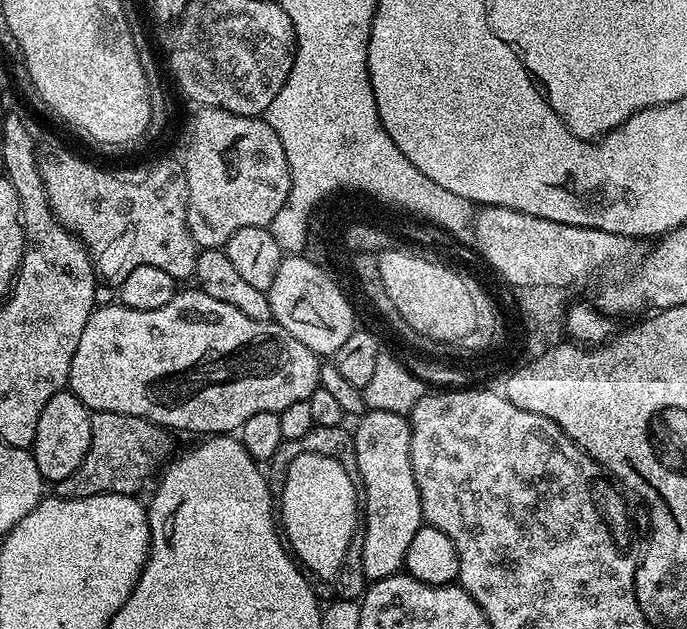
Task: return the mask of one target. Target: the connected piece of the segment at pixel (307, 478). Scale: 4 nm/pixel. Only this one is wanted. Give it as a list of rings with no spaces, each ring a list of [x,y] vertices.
[[[302,454],[287,468],[278,504],[282,506],[280,522],[285,539],[299,563],[311,575],[316,574],[322,580],[334,579],[358,530],[360,502],[356,482],[334,459],[320,454]]]

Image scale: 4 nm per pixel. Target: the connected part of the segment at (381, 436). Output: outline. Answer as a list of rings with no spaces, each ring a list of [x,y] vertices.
[[[371,410],[365,411],[357,424],[360,425],[354,428],[354,450],[358,454],[359,483],[362,485],[362,534],[364,530],[364,541],[360,544],[360,568],[368,575],[369,581],[381,580],[397,575],[404,568],[406,550],[410,550],[414,534],[418,534],[418,530],[424,524],[418,482],[414,482],[414,470],[410,462],[412,425],[409,417],[399,412]]]

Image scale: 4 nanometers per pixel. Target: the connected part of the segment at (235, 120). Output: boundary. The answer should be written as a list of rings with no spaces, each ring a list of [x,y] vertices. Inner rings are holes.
[[[201,107],[188,132],[188,149],[182,155],[188,187],[188,229],[197,249],[223,249],[234,230],[242,226],[268,228],[274,214],[282,210],[282,202],[290,194],[292,179],[288,173],[286,150],[278,142],[278,134],[260,116],[239,116],[221,108]]]

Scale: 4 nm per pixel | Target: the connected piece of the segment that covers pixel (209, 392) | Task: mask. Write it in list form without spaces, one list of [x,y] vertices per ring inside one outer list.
[[[193,290],[193,292],[177,291],[170,302],[152,310],[130,309],[121,302],[107,304],[104,308],[95,307],[86,322],[86,330],[82,330],[82,339],[78,341],[78,350],[74,350],[74,358],[70,362],[68,388],[92,412],[113,412],[127,416],[140,416],[151,424],[159,424],[165,430],[177,428],[180,432],[204,432],[200,434],[232,434],[235,433],[253,414],[278,412],[286,410],[286,406],[294,406],[294,402],[309,400],[314,390],[320,387],[320,366],[322,360],[317,353],[308,349],[298,338],[275,322],[254,322],[254,318],[246,318],[242,310],[234,310],[234,306],[226,306],[226,302],[218,302],[218,298],[210,298],[210,294]]]

